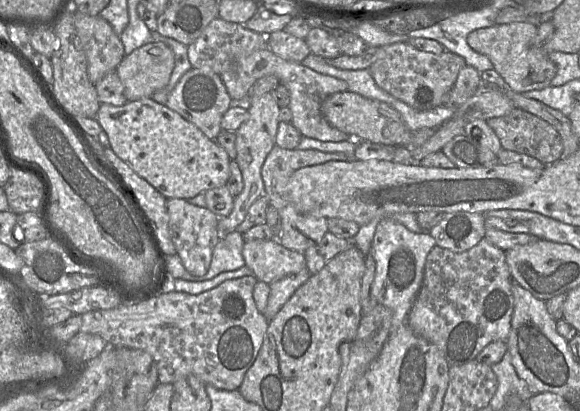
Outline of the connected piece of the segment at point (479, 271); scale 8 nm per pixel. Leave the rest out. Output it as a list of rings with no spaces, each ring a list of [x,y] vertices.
[[[485,237],[462,253],[435,245],[426,257],[423,281],[407,324],[434,345],[449,366],[462,365],[476,359],[489,343],[507,340],[514,307],[512,282],[505,251]]]

